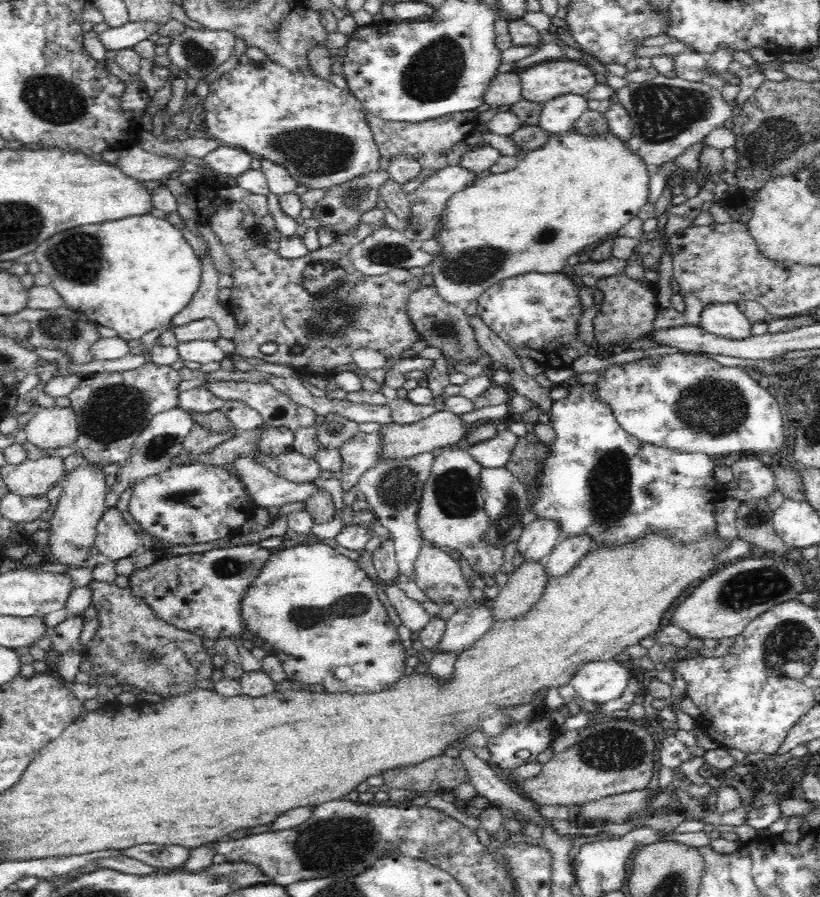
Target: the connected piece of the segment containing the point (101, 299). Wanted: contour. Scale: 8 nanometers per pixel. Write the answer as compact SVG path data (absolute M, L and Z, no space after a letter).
M151 214L127 216L120 220L103 222L102 224L87 224L82 227L69 228L68 230L56 233L39 244L34 250L35 260L39 262L42 272L48 274L49 286L55 288L62 297L64 305L68 308L83 313L85 318L96 322L98 325L108 326L116 332L117 337L126 341L140 339L147 332L160 329L172 322L172 318L178 314L191 300L201 282L201 262L182 236L182 231L175 228L168 220L156 218Z

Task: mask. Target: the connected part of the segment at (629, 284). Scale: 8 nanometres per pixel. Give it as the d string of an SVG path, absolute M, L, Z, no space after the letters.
M623 273L600 277L596 287L603 292L603 303L599 313L593 318L595 344L602 346L627 345L640 336L646 336L654 328L654 318L658 312L656 285L634 280Z

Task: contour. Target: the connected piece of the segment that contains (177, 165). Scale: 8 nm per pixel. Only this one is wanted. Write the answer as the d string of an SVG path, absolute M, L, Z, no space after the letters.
M132 146L120 149L119 156L114 165L118 165L127 176L136 177L140 180L168 179L172 172L182 172L184 158L174 160L167 156L150 154L140 146Z

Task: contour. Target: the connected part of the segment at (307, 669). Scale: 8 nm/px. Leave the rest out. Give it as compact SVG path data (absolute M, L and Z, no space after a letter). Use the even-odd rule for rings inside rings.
M293 543L286 544L275 550L263 568L263 571L259 574L258 578L255 578L255 582L252 583L251 588L247 592L247 597L242 601L243 618L247 622L247 631L250 634L254 634L257 638L266 640L272 646L277 657L282 662L285 677L291 682L296 681L306 685L320 685L324 687L326 693L368 694L368 692L378 692L378 690L384 690L384 688L388 689L392 684L401 680L405 676L404 669L406 668L406 664L411 662L406 657L408 644L400 640L400 636L396 631L397 627L389 619L388 612L376 592L376 583L368 578L368 575L356 565L356 561L339 554L329 545L321 543L312 545ZM338 668L350 668L352 672L350 672L350 676L346 680L340 680L340 678L336 677L336 670Z

